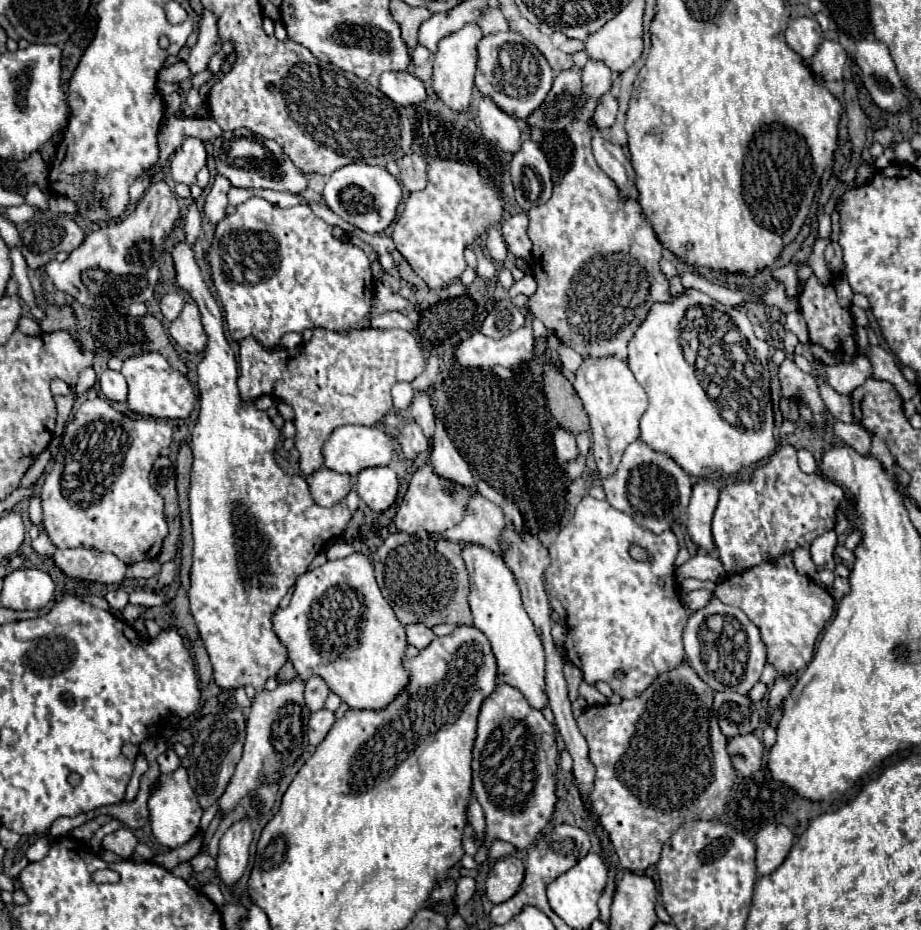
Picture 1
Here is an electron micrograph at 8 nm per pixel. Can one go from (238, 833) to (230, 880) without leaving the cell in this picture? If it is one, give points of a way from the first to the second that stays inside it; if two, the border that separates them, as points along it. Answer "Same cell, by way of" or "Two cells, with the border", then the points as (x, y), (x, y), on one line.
Same cell, by way of (240, 866)

